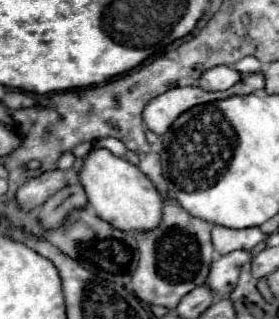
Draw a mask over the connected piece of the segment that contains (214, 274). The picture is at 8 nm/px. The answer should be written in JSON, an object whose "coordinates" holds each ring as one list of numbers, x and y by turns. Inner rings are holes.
{"coordinates":[[236,250,236,252,230,252,226,256,220,256,216,262,212,262,206,284,222,298,230,296,230,292,238,284,240,268,250,260,252,260,252,254,246,250]]}

